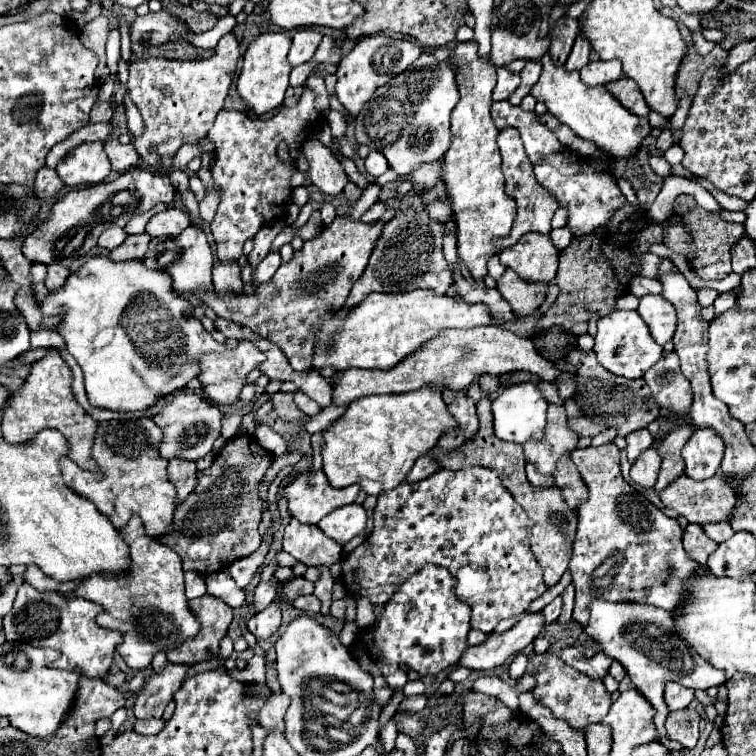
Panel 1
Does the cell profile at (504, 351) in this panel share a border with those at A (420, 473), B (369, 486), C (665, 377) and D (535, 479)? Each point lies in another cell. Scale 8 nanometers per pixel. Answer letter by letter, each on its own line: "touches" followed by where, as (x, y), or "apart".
A: apart
B: touches (394, 392)
C: apart
D: apart

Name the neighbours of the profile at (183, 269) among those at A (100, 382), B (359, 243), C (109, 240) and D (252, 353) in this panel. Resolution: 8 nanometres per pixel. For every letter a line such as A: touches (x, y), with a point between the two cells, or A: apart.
A: touches (162, 272)
B: touches (203, 291)
C: apart
D: apart

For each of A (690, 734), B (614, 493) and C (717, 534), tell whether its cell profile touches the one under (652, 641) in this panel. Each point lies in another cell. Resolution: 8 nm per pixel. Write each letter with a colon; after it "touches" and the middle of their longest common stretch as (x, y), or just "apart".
A: touches (664, 724)
B: touches (621, 601)
C: apart

